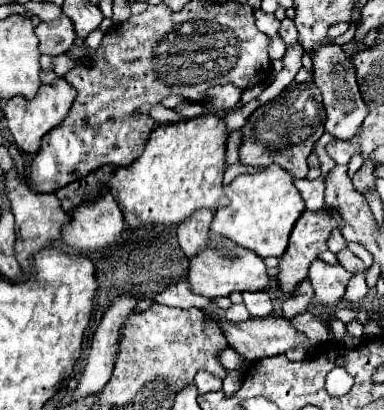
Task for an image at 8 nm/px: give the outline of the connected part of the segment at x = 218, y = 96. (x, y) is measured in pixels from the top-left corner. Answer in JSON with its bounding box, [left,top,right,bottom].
[204,84,242,112]

